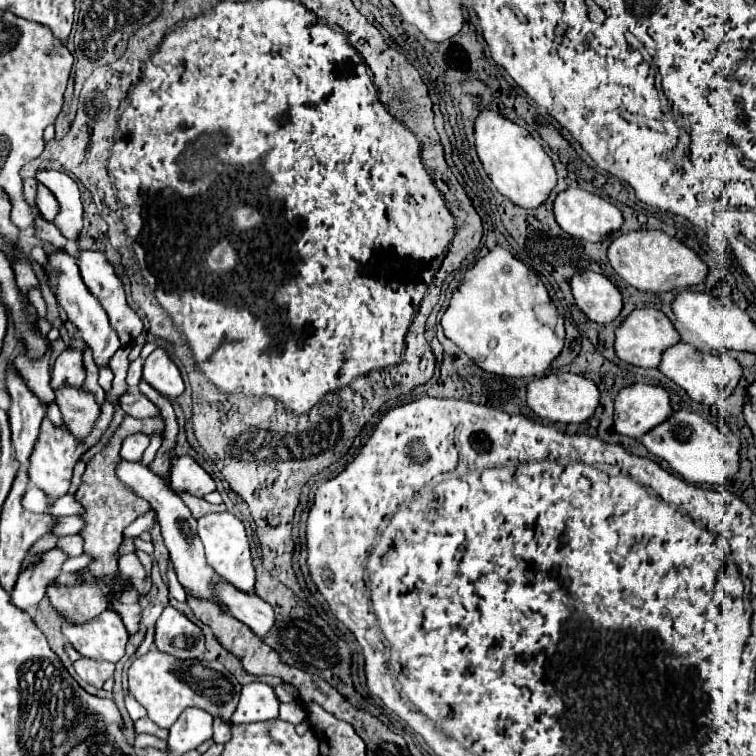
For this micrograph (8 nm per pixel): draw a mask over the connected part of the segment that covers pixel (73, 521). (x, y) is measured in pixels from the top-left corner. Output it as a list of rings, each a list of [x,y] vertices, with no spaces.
[[[78,516],[59,517],[53,532],[59,536],[73,535],[77,534],[83,525],[83,520]]]

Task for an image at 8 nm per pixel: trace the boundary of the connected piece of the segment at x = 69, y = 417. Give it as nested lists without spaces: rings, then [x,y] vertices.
[[[61,387],[55,391],[55,401],[61,409],[63,423],[77,437],[85,437],[99,417],[99,405],[93,395],[75,387]]]

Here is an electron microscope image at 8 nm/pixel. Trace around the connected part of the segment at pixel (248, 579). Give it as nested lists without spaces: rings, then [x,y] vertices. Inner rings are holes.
[[[209,513],[199,519],[199,537],[205,545],[209,567],[213,567],[213,571],[217,571],[217,575],[221,575],[233,587],[241,591],[253,591],[255,569],[251,565],[251,551],[243,523],[231,513]]]

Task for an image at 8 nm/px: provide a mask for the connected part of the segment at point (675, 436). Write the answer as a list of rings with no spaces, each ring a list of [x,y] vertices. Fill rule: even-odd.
[[[683,409],[671,413],[665,423],[659,423],[651,431],[647,431],[641,437],[641,443],[647,447],[649,453],[665,459],[669,467],[689,483],[719,485],[725,483],[725,479],[729,479],[731,475],[735,475],[739,469],[739,437],[731,431],[721,433],[715,425],[699,417],[697,413],[689,413]]]

